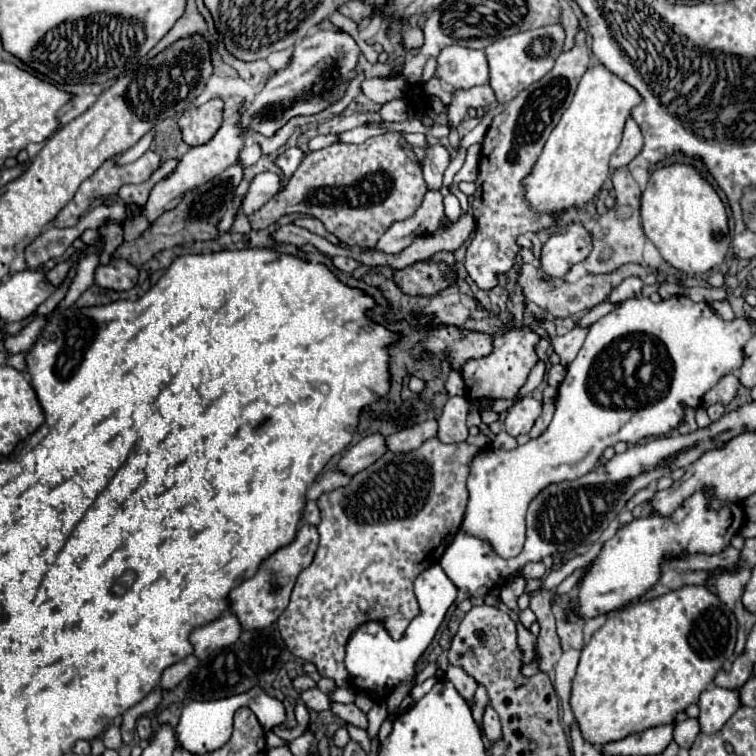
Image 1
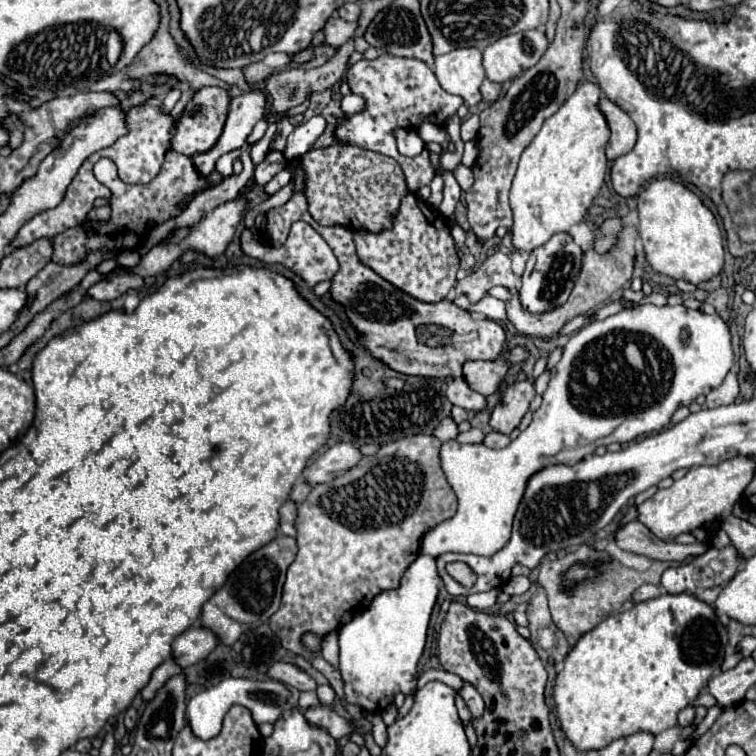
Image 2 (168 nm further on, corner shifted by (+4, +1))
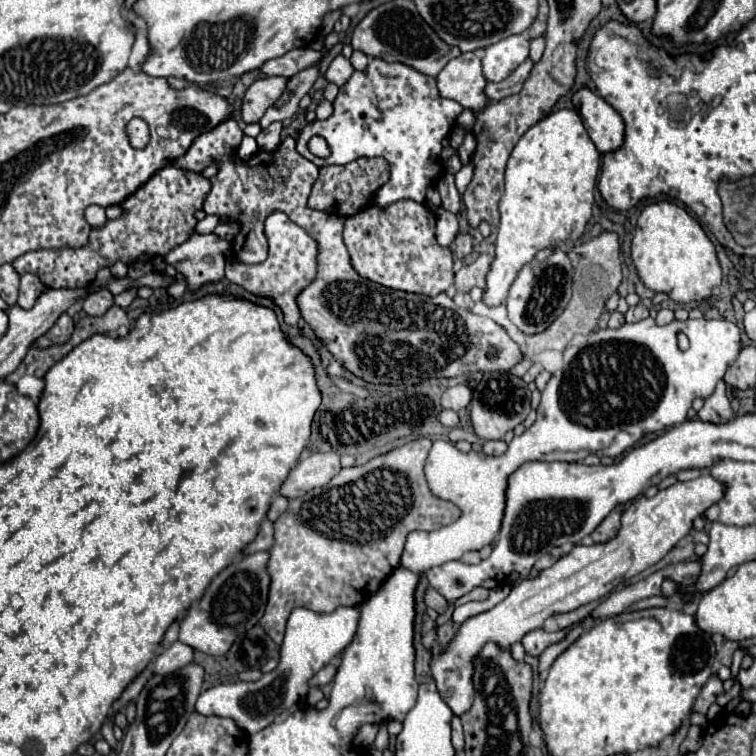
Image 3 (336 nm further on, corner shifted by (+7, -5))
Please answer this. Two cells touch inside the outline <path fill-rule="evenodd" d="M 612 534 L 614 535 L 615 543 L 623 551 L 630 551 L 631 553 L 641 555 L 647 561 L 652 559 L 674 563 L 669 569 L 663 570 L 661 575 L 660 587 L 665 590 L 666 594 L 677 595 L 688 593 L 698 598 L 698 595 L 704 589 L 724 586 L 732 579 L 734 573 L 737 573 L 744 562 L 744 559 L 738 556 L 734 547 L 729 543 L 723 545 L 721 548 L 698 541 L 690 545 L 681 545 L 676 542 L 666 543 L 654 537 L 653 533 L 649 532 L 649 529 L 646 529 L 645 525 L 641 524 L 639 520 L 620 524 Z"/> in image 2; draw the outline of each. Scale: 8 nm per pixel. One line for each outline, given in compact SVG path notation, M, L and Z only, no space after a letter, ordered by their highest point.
M639 520L628 521L620 524L612 533L617 545L623 551L630 551L641 555L643 559L672 562L674 564L684 563L690 557L702 554L708 549L709 543L696 542L688 545L670 542L666 543L654 537L645 525Z
M727 543L723 547L718 548L709 545L708 549L702 554L690 557L684 563L677 563L663 570L660 580L660 587L665 590L666 594L677 595L688 593L698 598L698 595L704 589L713 588L715 586L724 586L732 579L734 573L737 573L743 565L744 559L738 556L734 547Z

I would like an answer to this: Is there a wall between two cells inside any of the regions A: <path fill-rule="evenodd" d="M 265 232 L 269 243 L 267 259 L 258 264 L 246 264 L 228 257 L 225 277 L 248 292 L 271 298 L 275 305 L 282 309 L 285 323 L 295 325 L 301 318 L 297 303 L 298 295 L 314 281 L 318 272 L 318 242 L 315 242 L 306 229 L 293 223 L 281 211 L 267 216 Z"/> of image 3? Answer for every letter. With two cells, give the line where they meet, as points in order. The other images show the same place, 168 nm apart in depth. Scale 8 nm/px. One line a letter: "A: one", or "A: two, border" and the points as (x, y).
A: one

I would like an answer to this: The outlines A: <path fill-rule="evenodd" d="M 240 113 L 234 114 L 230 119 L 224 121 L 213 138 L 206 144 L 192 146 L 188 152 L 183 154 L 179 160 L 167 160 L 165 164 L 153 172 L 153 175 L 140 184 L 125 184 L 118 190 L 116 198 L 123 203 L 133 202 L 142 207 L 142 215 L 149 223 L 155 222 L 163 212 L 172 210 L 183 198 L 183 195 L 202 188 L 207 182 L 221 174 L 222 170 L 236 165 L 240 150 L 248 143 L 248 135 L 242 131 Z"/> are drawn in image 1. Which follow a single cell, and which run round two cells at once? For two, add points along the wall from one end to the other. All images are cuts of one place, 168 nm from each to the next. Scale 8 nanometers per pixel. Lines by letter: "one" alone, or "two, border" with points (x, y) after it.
A: two, border (178, 160), (173, 168), (150, 190), (142, 207)

